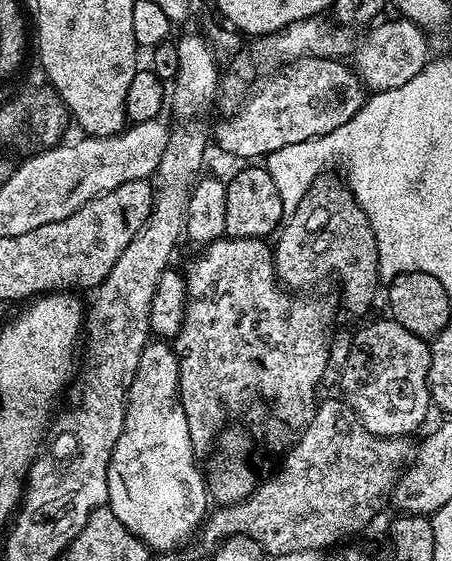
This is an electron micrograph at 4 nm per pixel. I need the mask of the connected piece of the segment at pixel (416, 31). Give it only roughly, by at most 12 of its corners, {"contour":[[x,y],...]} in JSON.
{"contour":[[409,20],[377,23],[351,67],[369,93],[394,90],[430,63]]}

